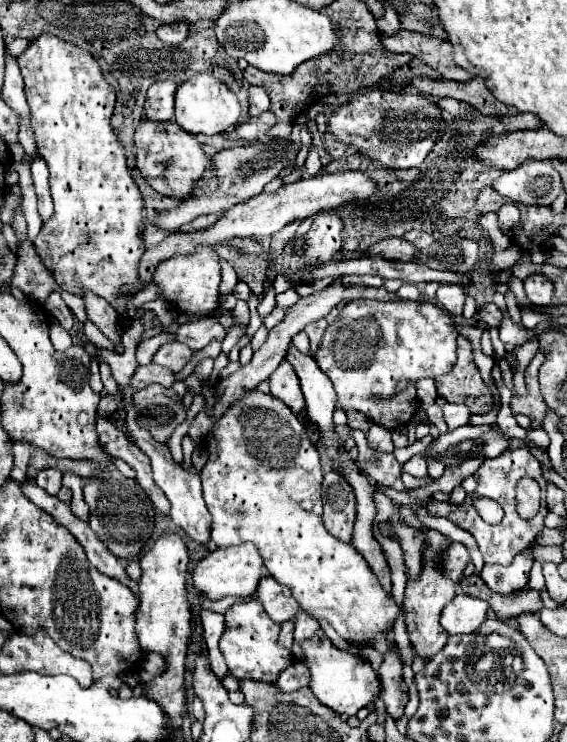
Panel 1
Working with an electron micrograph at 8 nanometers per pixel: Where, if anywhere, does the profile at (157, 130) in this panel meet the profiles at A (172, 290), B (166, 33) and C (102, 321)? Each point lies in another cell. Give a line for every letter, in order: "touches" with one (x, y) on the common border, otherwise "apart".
A: apart
B: apart
C: apart

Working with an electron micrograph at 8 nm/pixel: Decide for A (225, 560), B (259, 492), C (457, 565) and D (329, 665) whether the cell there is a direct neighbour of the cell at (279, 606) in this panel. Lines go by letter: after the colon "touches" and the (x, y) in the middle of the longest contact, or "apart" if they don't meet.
A: touches (258, 584)
B: touches (274, 578)
C: apart
D: apart

